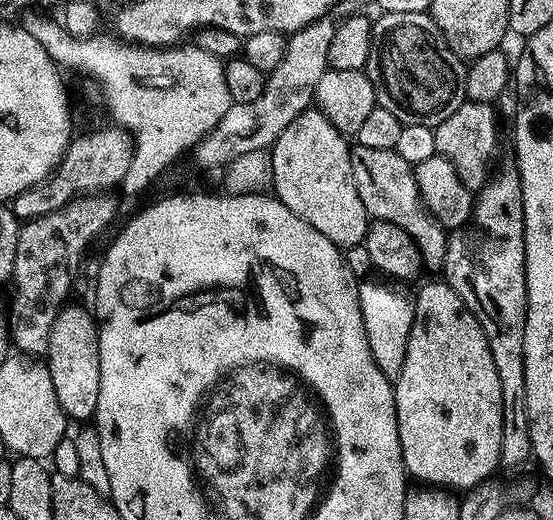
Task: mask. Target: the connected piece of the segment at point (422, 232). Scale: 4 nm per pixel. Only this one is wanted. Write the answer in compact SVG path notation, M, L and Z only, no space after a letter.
M356 144L350 151L350 170L354 178L354 186L366 206L369 217L372 220L385 220L386 222L394 222L396 226L402 226L408 234L415 238L416 245L424 255L425 265L429 269L431 267L436 268L436 270L443 269L444 255L446 254L446 232L437 221L429 218L422 211L416 190L416 177L413 165L408 164L406 158L399 156L395 148L374 150L370 146Z

